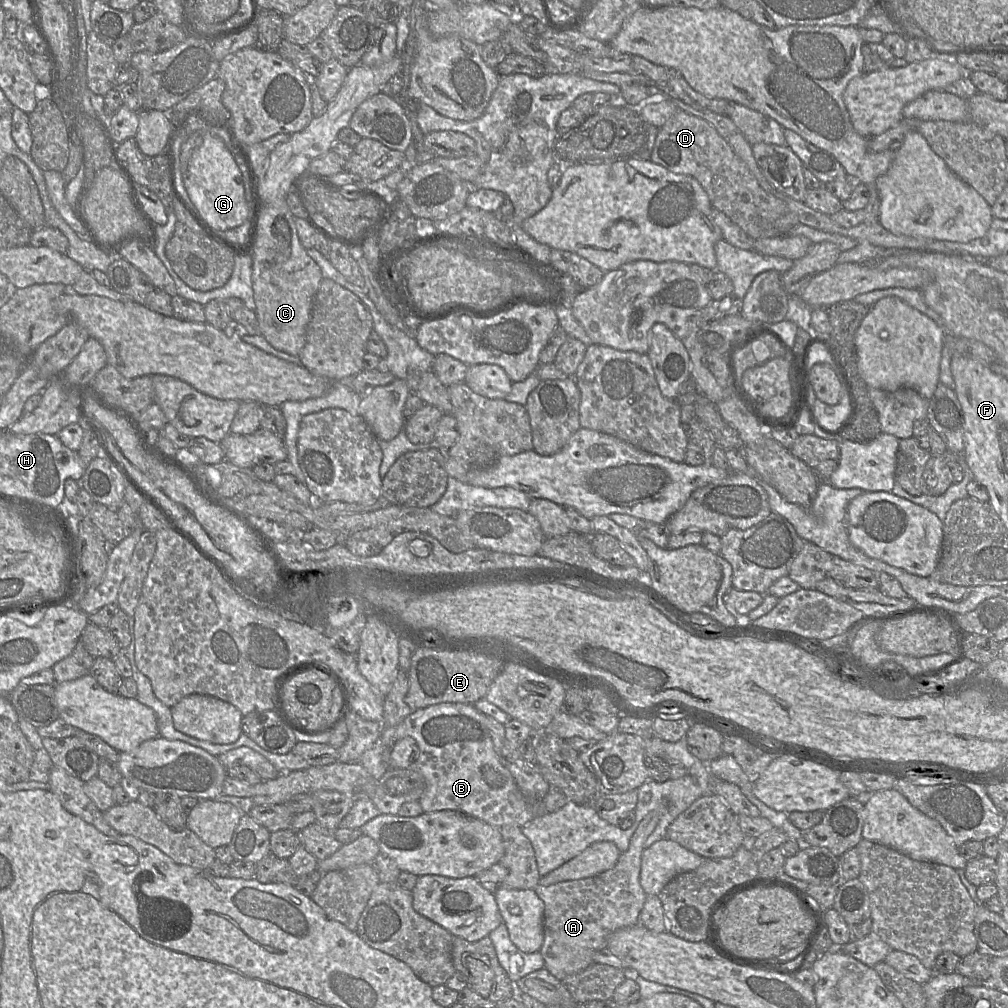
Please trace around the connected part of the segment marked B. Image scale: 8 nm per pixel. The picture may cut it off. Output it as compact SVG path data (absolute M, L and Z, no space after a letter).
M439 703L413 710L401 723L394 727L382 727L374 745L357 761L375 780L379 780L390 768L390 754L396 741L406 736L414 738L419 747L416 770L425 779L425 790L419 799L424 813L454 810L480 819L494 827L516 825L523 827L536 816L536 808L518 788L511 772L502 763L494 749L490 731L486 727L487 715L478 711L473 704Z

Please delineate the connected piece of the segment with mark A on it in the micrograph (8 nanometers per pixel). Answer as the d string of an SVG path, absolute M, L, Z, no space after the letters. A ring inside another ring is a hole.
M660 802L658 808L644 817L632 835L628 849L613 868L589 878L536 886L535 892L545 907L544 941L539 951L545 962L544 968L558 980L594 963L594 952L607 947L610 934L639 924L639 915L647 898L640 885L643 845L665 812L666 806Z

